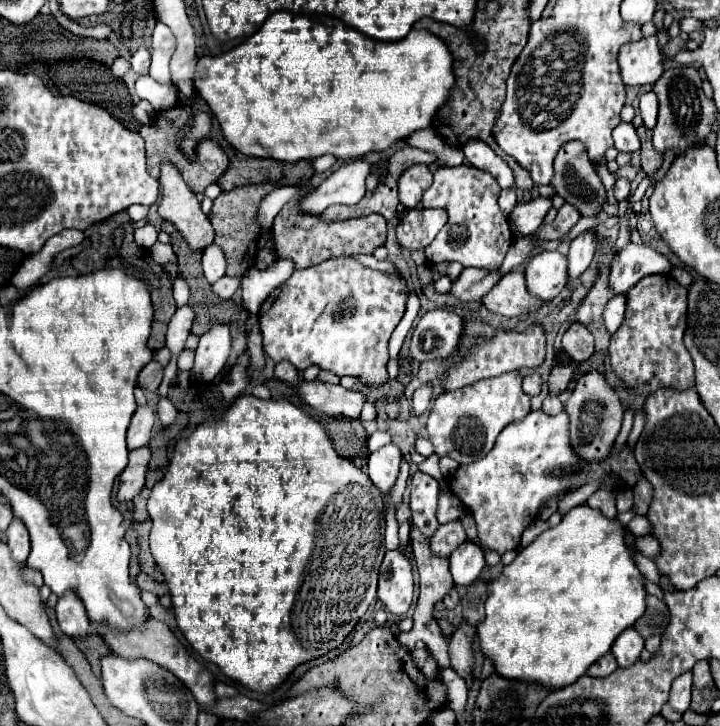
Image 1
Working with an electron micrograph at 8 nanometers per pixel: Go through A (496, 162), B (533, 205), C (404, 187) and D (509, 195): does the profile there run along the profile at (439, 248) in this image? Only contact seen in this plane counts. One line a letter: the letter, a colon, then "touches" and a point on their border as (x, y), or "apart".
A: touches (487, 172)
B: touches (510, 226)
C: touches (426, 188)
D: touches (500, 206)

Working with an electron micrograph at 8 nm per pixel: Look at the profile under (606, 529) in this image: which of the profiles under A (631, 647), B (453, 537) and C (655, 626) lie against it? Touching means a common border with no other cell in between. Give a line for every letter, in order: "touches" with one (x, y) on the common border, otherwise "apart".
A: touches (619, 634)
B: apart
C: touches (643, 611)

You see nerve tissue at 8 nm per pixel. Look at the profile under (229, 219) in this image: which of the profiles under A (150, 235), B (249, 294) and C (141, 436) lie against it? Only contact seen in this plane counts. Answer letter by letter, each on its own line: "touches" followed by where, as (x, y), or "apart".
A: apart
B: touches (247, 270)
C: apart

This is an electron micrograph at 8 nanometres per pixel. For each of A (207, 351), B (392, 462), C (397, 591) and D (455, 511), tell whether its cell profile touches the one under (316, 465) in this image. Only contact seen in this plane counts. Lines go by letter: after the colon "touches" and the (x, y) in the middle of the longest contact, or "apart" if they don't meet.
A: apart
B: touches (373, 482)
C: touches (378, 575)
D: apart

